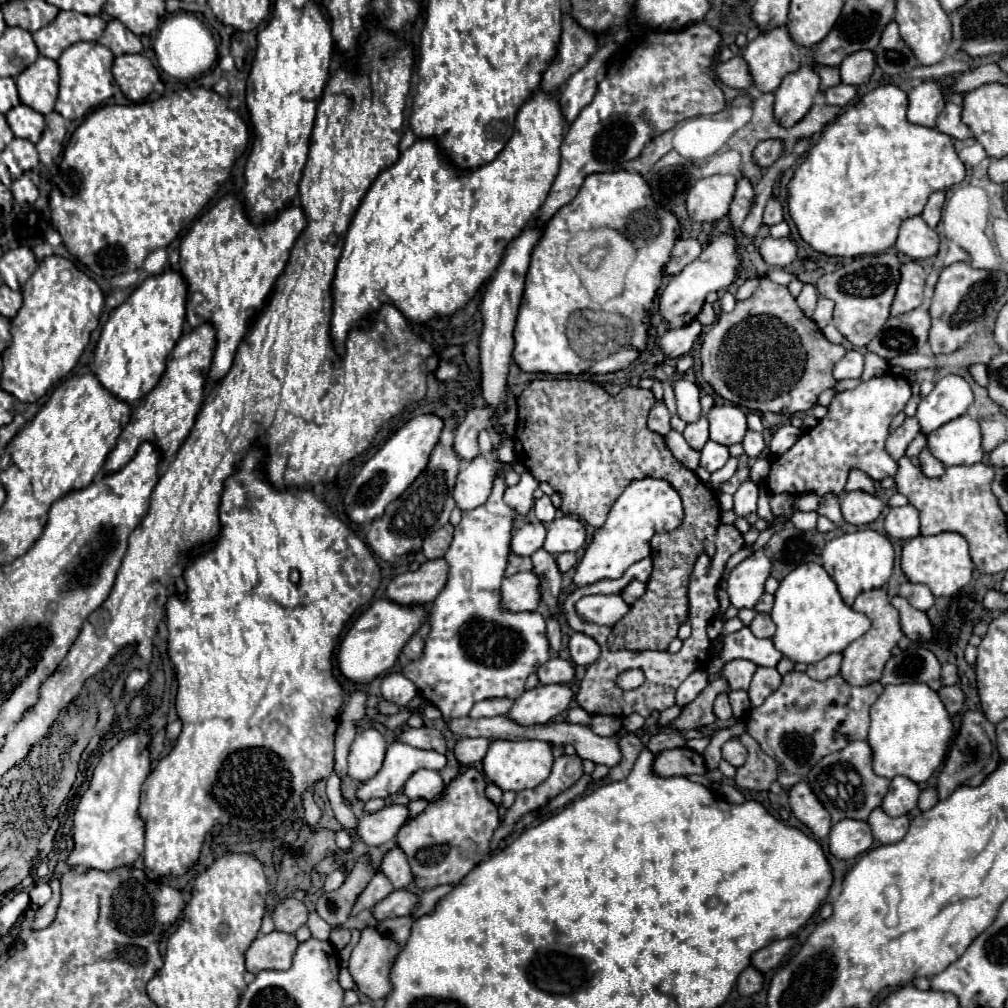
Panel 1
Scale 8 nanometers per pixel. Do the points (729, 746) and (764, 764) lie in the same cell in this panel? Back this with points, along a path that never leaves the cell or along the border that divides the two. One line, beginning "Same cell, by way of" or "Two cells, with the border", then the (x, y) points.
Two cells, with the border (737, 768), (744, 765), (747, 759), (747, 749), (744, 747), (744, 745), (742, 745), (742, 743), (740, 743), (739, 738)

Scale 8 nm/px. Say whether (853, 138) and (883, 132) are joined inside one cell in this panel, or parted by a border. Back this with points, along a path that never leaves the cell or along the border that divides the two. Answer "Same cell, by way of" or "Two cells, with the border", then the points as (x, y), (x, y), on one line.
Same cell, by way of (868, 139)

